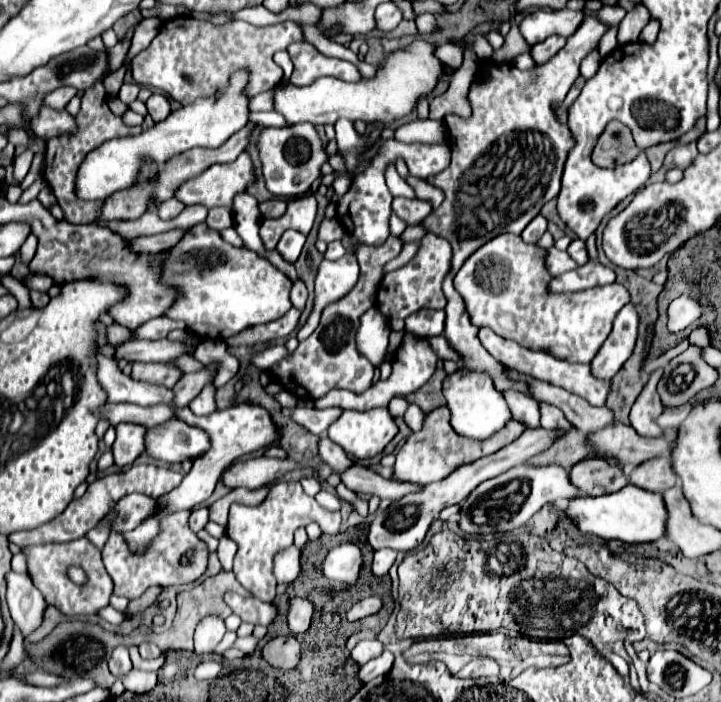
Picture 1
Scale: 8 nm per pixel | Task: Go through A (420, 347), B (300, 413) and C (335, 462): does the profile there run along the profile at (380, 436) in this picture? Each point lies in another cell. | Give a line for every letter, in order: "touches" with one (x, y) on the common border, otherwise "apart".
A: touches (365, 410)
B: touches (334, 421)
C: touches (340, 446)

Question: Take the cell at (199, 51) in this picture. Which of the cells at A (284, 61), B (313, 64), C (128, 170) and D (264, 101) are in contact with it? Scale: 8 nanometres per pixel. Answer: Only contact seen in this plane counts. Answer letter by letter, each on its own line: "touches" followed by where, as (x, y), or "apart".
A: touches (278, 64)
B: touches (293, 42)
C: touches (226, 85)
D: touches (268, 89)

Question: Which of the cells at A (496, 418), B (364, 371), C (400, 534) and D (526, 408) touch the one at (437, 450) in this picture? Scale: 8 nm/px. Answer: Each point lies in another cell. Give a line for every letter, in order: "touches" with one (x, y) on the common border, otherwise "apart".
A: touches (470, 437)
B: apart
C: touches (476, 459)
D: touches (519, 421)

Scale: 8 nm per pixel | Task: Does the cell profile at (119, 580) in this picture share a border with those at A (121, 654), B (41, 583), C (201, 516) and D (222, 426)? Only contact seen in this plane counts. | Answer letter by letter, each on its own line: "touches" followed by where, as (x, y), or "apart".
A: apart
B: touches (106, 570)
C: touches (188, 524)
D: touches (154, 537)

